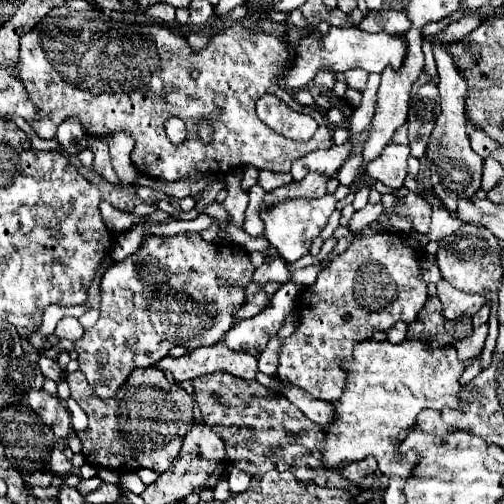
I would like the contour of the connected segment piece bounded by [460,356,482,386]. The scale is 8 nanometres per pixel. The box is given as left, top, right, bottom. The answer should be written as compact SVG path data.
M477 356L472 364L465 369L463 375L461 376L461 385L465 386L467 383L470 383L481 371L481 357Z

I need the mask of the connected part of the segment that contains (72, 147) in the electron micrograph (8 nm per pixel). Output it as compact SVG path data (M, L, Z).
M65 119L59 125L55 139L61 143L61 147L67 153L73 153L73 155L77 155L79 151L89 147L89 137L87 137L87 133L83 131L83 127L77 119Z

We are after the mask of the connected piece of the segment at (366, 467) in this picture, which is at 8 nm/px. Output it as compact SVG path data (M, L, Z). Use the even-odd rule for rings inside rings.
M367 457L363 461L355 461L355 463L349 463L343 467L343 477L353 481L353 483L359 483L365 475L373 473L377 469L377 463L373 457Z

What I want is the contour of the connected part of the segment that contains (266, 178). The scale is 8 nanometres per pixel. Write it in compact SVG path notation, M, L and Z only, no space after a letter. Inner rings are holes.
M261 171L259 173L259 185L265 189L265 191L271 191L275 187L281 187L285 183L291 183L293 177L289 173L271 173L271 171Z

